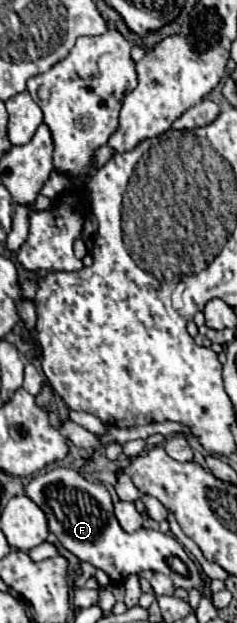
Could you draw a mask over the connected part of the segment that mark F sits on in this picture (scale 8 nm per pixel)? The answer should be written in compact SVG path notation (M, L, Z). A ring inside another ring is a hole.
M58 467L34 477L26 487L26 495L48 515L50 531L60 539L62 547L72 551L78 559L106 571L114 583L120 583L126 571L158 571L168 575L178 589L204 591L204 581L196 563L172 535L154 529L140 529L128 535L120 529L112 511L110 493L102 483L90 483L80 473Z

